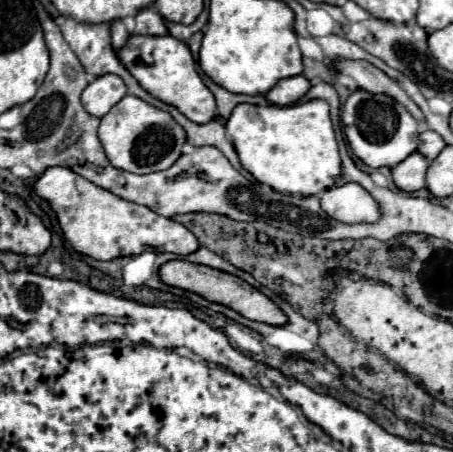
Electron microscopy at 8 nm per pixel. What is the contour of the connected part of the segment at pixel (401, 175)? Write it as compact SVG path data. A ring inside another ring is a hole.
M411 153L405 161L401 161L397 167L393 167L393 181L401 191L413 193L425 187L425 173L429 167L429 159L425 159L421 153Z

